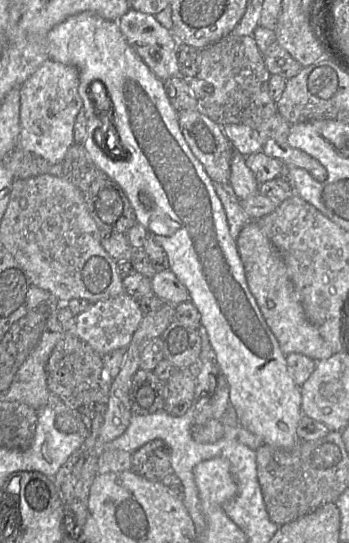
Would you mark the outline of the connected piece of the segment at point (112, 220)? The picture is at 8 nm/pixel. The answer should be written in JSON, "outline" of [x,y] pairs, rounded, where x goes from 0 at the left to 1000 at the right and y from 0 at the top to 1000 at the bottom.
{"outline":[[[209,263],[175,300],[175,324],[198,330],[229,350],[284,424],[361,431],[393,411],[387,390],[352,348],[264,298],[235,263]]]}

